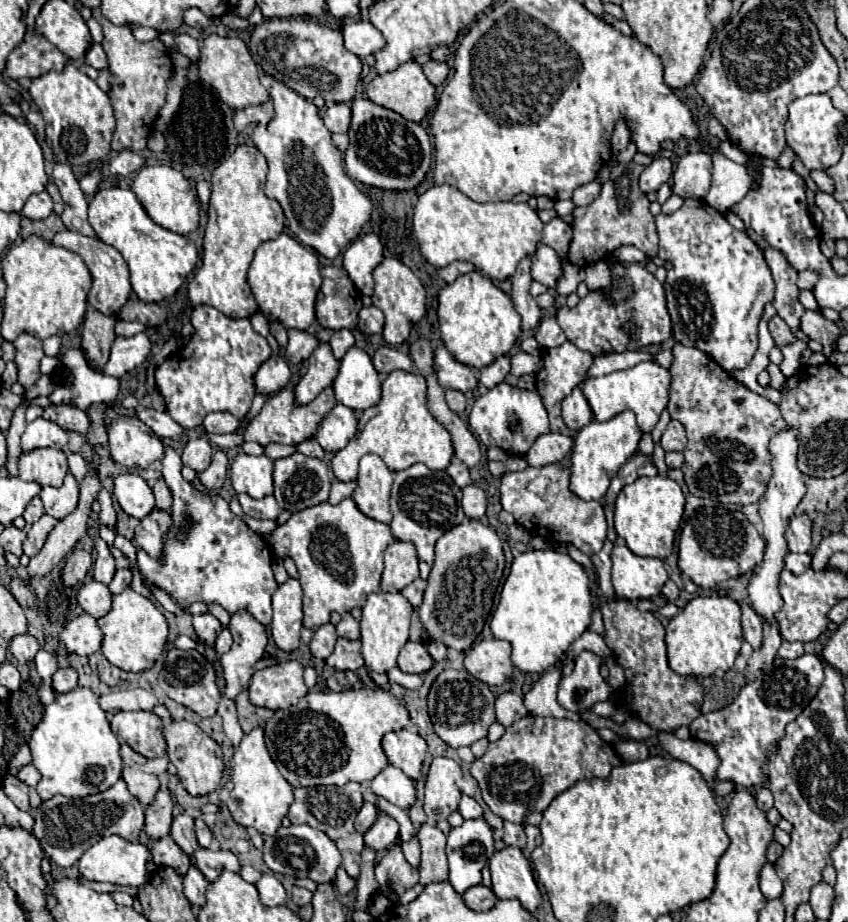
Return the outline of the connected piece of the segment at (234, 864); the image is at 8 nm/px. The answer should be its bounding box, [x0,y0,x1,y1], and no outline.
[195,848,239,882]

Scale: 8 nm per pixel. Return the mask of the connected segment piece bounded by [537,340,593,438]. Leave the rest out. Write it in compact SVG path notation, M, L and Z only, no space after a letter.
M569 340L565 344L557 346L557 348L545 350L545 354L543 354L543 370L537 374L537 392L543 398L543 404L545 404L547 412L549 412L551 432L559 432L559 434L565 434L565 436L571 436L571 438L577 436L577 432L567 428L563 418L561 418L561 402L563 402L563 398L567 394L571 394L571 390L575 386L579 386L587 378L587 372L591 368L591 364L593 364L593 354L589 354L585 350L579 350Z

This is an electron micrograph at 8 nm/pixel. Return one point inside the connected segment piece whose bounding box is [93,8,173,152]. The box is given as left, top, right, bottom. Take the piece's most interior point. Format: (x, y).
(139, 70)

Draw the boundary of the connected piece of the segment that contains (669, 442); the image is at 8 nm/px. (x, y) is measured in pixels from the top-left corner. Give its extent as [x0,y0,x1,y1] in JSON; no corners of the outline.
[661,420,687,452]

